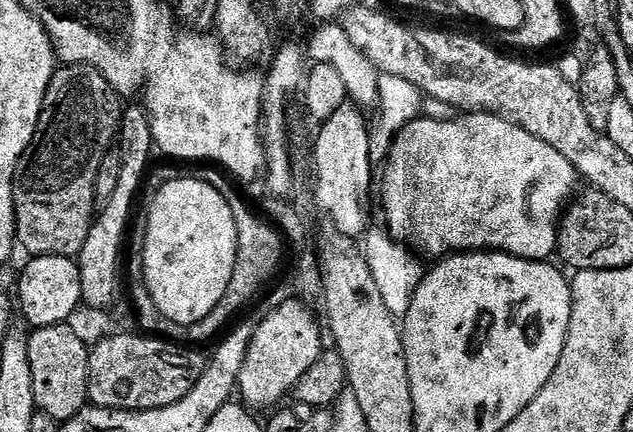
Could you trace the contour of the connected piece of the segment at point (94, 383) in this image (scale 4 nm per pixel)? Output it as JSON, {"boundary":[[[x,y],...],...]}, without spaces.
{"boundary":[[[142,334],[108,337],[93,345],[86,387],[89,403],[95,408],[143,412],[180,402],[194,389],[208,363],[207,357],[198,353],[200,351],[190,346],[183,347]]]}

